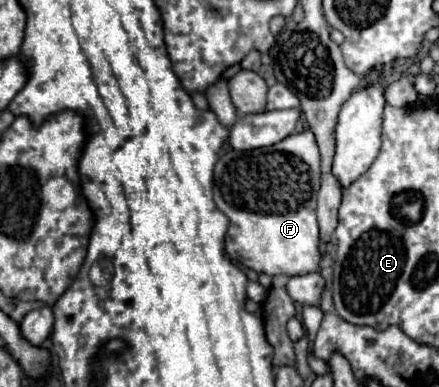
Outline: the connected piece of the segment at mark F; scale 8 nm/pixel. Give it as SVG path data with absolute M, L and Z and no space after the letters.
M311 129L293 133L275 147L255 151L223 151L215 163L215 205L229 217L225 253L231 261L267 275L303 275L319 271L319 227L317 227L317 189L321 185L321 159Z

